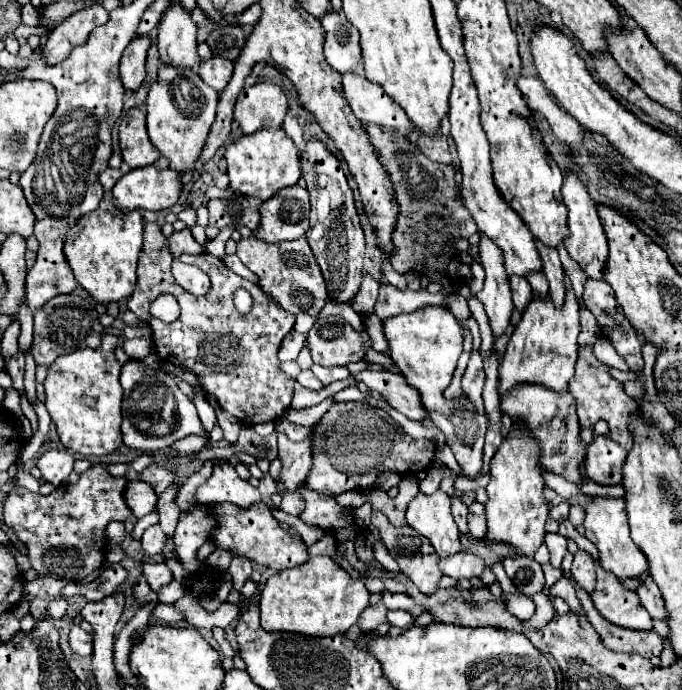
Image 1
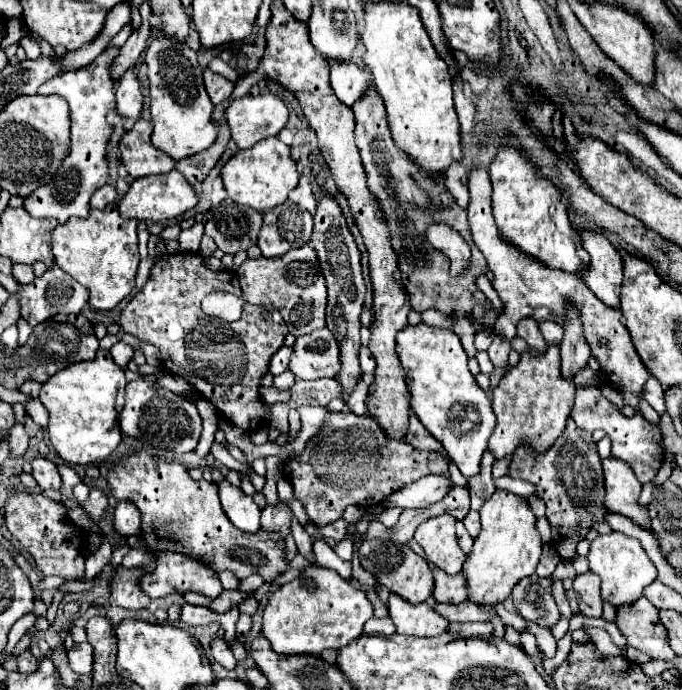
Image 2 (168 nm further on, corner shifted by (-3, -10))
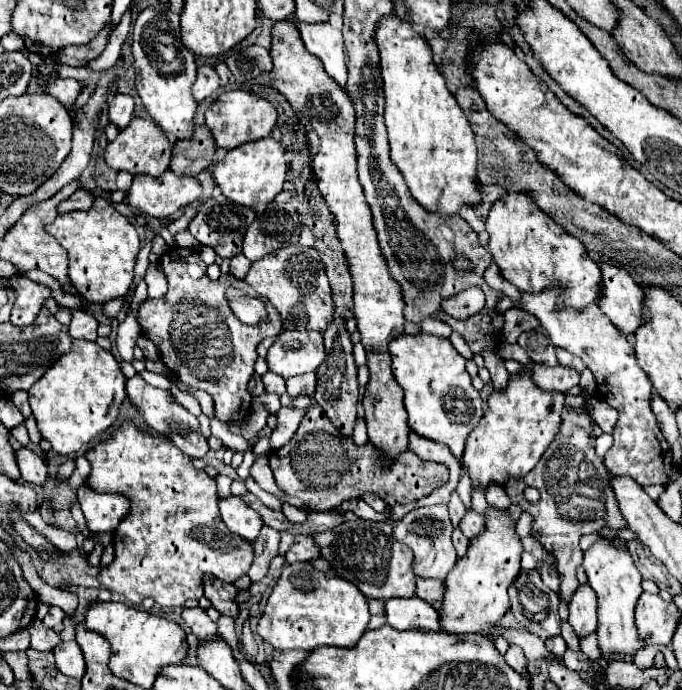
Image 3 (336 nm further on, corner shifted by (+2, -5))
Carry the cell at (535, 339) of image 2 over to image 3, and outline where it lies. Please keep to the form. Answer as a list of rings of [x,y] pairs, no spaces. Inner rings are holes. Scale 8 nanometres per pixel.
[[[540,326],[536,330],[524,332],[518,338],[518,344],[528,352],[528,356],[536,362],[536,364],[544,364],[544,366],[558,366],[558,358],[554,352],[554,346],[550,344],[550,338],[546,334],[546,330]]]

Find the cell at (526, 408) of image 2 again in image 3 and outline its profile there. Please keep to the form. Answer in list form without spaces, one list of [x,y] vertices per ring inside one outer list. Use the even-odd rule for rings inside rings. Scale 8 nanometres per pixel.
[[[528,368],[522,376],[512,376],[504,392],[492,392],[488,398],[488,408],[478,426],[470,432],[462,454],[462,466],[468,470],[472,486],[488,488],[492,482],[506,486],[510,478],[524,478],[524,474],[538,464],[558,434],[562,410],[564,394],[546,392],[534,386]]]

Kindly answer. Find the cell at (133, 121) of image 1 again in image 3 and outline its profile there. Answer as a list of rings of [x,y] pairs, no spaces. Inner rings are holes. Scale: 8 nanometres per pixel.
[[[134,118],[118,136],[114,142],[110,142],[106,146],[104,152],[104,160],[110,168],[114,168],[116,172],[126,170],[130,174],[148,174],[148,176],[162,176],[164,170],[170,164],[170,152],[172,146],[166,138],[166,134],[162,134],[162,130],[158,130],[158,126],[154,126],[154,120],[150,118]]]

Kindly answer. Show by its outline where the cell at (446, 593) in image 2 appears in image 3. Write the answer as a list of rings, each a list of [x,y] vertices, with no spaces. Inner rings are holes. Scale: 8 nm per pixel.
[[[418,578],[416,580],[416,596],[426,600],[436,610],[442,608],[442,596],[444,596],[444,582],[432,580],[432,578]]]

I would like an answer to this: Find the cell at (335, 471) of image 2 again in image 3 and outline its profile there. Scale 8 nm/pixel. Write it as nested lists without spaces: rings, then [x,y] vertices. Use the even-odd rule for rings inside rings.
[[[312,404],[306,410],[294,438],[270,454],[270,468],[276,486],[282,492],[300,498],[310,510],[318,512],[330,510],[344,500],[360,498],[366,492],[378,494],[388,504],[388,508],[394,504],[410,504],[448,482],[446,466],[436,462],[422,462],[410,450],[406,450],[388,468],[382,466],[378,458],[380,454],[374,446],[366,444],[358,448],[352,438],[340,436],[322,408],[318,404]]]

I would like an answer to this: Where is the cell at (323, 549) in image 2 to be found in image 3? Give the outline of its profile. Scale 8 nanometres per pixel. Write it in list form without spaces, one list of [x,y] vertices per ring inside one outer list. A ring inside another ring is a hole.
[[[296,536],[296,542],[290,546],[290,550],[286,552],[286,560],[292,562],[308,562],[312,558],[318,558],[318,546],[314,546],[310,536]]]

